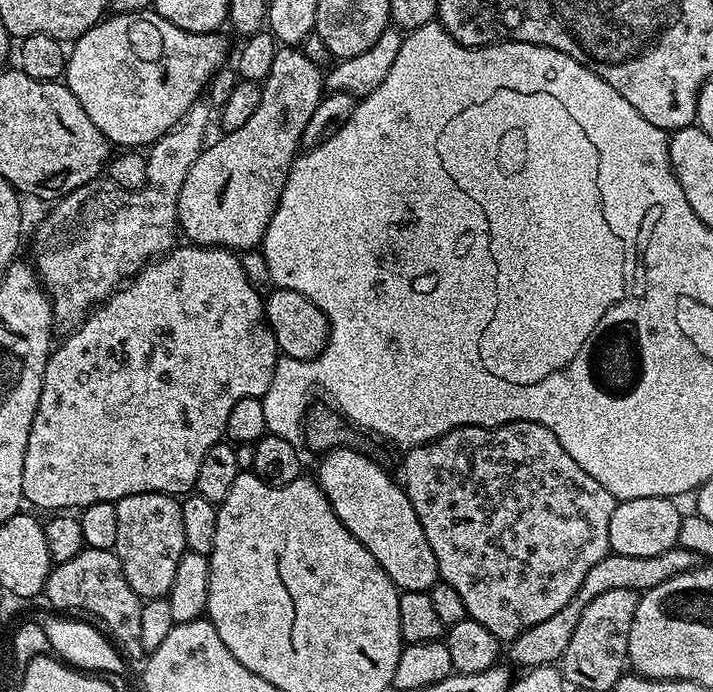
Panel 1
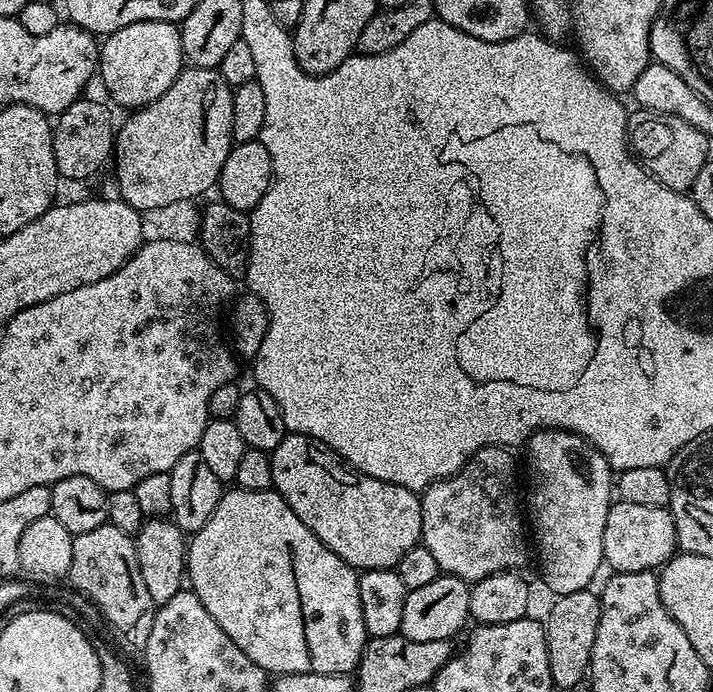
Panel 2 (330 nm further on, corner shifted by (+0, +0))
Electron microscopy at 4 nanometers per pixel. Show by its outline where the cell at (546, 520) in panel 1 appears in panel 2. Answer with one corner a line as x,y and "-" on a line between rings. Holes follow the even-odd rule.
507,447
483,448
471,456
453,476
436,480
420,496
422,506
422,530
420,539
434,554
441,573
457,576
469,582
486,578
495,572
511,572
523,569
528,560
530,544
524,541
526,524
516,513
516,464

